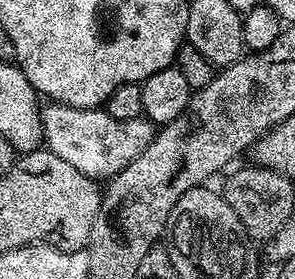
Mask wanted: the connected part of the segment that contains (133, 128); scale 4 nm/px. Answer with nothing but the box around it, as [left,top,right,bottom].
[41,101,156,180]

